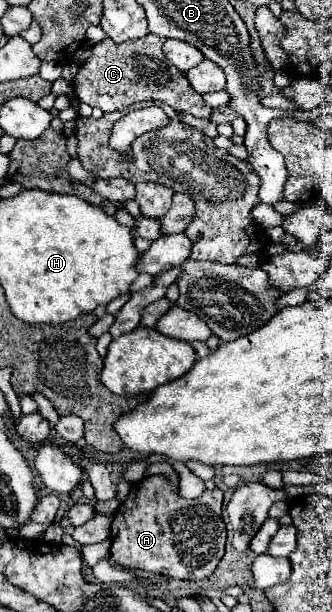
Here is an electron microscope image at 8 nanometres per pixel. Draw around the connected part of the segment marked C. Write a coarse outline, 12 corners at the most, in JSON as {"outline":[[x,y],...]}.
{"outline":[[110,38],[74,76],[102,112],[142,100],[208,118],[212,108],[164,56],[164,38]]}

